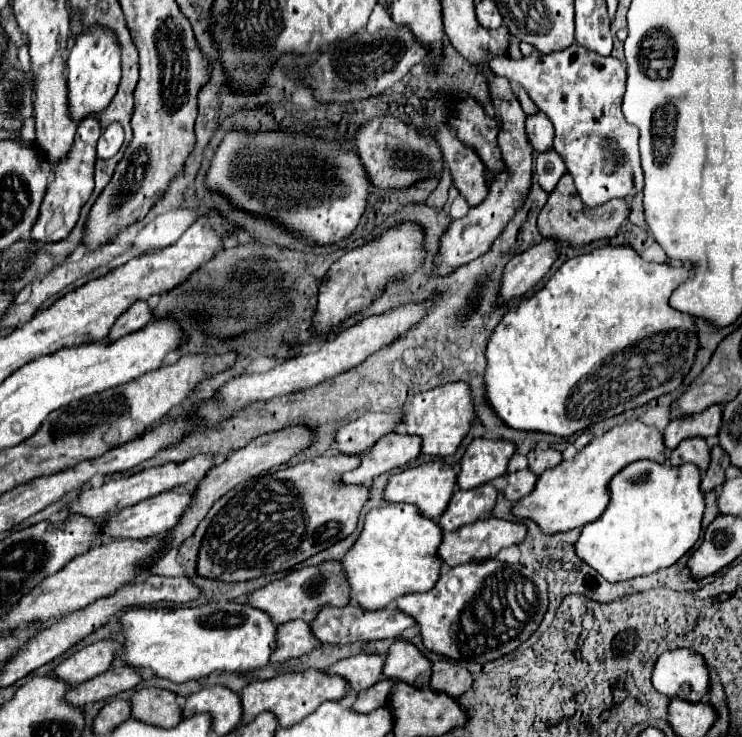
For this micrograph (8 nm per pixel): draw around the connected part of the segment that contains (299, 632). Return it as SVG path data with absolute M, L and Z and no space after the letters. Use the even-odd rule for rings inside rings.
M296 619L296 621L288 621L278 627L276 653L272 655L272 663L274 661L280 663L292 657L302 657L320 645L320 641L312 637L312 629L308 629L308 625L310 623Z

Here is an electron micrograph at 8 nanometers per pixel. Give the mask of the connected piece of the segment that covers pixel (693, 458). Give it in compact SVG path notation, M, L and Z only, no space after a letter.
M700 437L684 439L684 441L672 451L670 463L672 463L672 465L694 463L694 465L698 465L700 471L706 471L708 463L710 463L710 447L708 447L706 441L700 439Z

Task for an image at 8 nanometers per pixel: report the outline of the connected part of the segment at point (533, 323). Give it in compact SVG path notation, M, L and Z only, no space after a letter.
M628 243L616 245L616 247L604 245L586 255L576 255L576 257L568 259L566 263L562 263L560 269L548 279L548 283L538 293L524 299L518 307L508 311L502 317L502 321L498 323L498 327L494 329L494 333L490 335L488 349L486 349L486 359L488 359L488 371L486 371L488 393L486 395L488 395L488 401L492 403L494 411L500 415L500 419L506 425L510 425L514 429L542 431L542 433L554 433L560 437L568 437L576 431L590 427L592 423L598 423L608 417L616 417L628 409L642 407L648 401L658 399L660 395L676 391L694 365L696 351L698 351L698 331L696 331L696 317L680 313L678 309L672 309L668 305L668 299L670 299L672 291L676 289L676 285L684 283L692 273L696 273L696 269L692 269L692 265L684 265L684 263L672 265L670 261L664 261L664 263L646 261Z

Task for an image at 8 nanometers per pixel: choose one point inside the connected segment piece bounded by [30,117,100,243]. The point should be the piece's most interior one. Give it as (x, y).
(73, 182)

